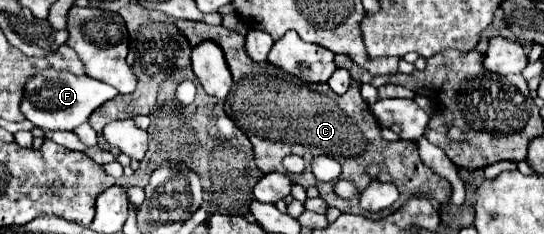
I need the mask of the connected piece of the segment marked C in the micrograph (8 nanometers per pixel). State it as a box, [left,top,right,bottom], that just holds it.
[175,21,451,203]

